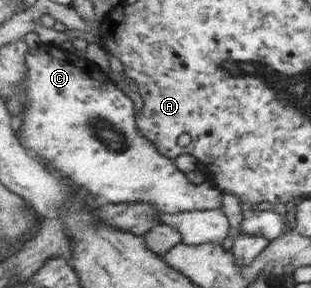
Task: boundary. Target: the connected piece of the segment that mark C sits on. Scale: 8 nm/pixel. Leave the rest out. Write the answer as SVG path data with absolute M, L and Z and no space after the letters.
M40 45L28 51L26 64L29 71L21 87L27 94L27 107L23 116L18 118L20 122L16 127L26 148L47 168L54 169L54 172L72 180L92 195L104 197L109 203L152 204L163 214L222 208L223 192L219 188L206 182L192 184L178 169L174 157L166 156L152 140L136 131L137 116L132 98L126 96L124 90L120 92L106 74L106 90L102 90L102 82L92 76L94 66L88 58L70 58L58 48Z

